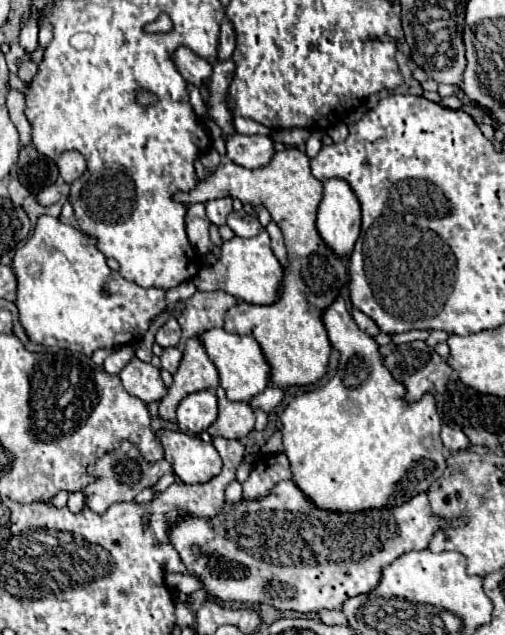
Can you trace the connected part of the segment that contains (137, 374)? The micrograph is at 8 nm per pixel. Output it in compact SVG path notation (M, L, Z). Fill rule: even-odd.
M136 357L118 373L124 389L132 395L142 399L144 403L160 401L166 395L166 385L160 379L158 367L152 363L142 363Z

